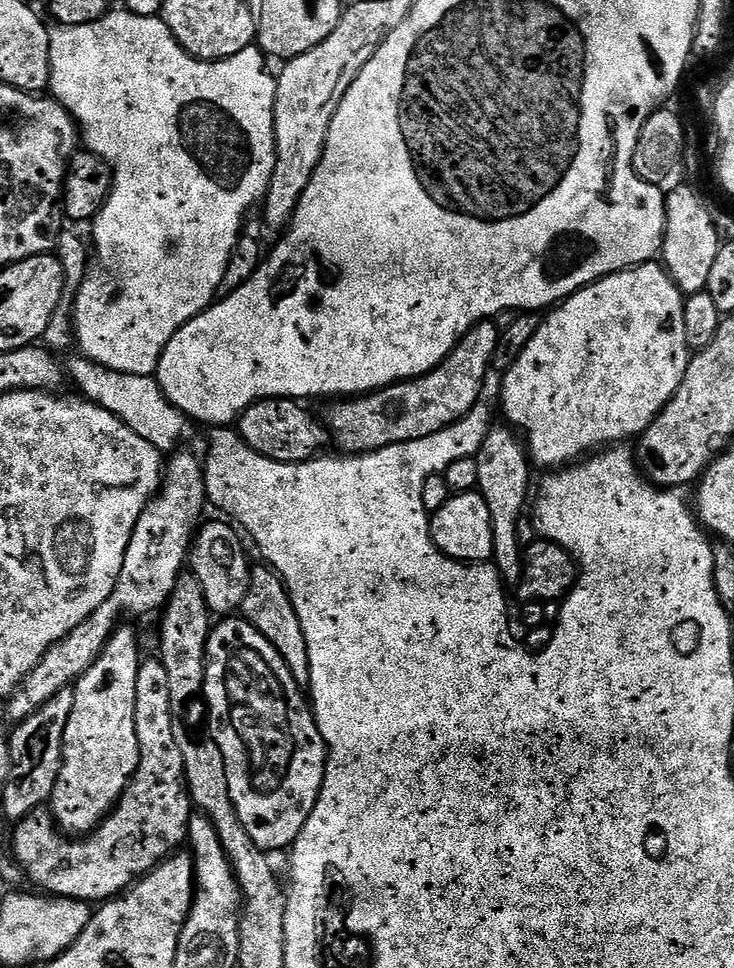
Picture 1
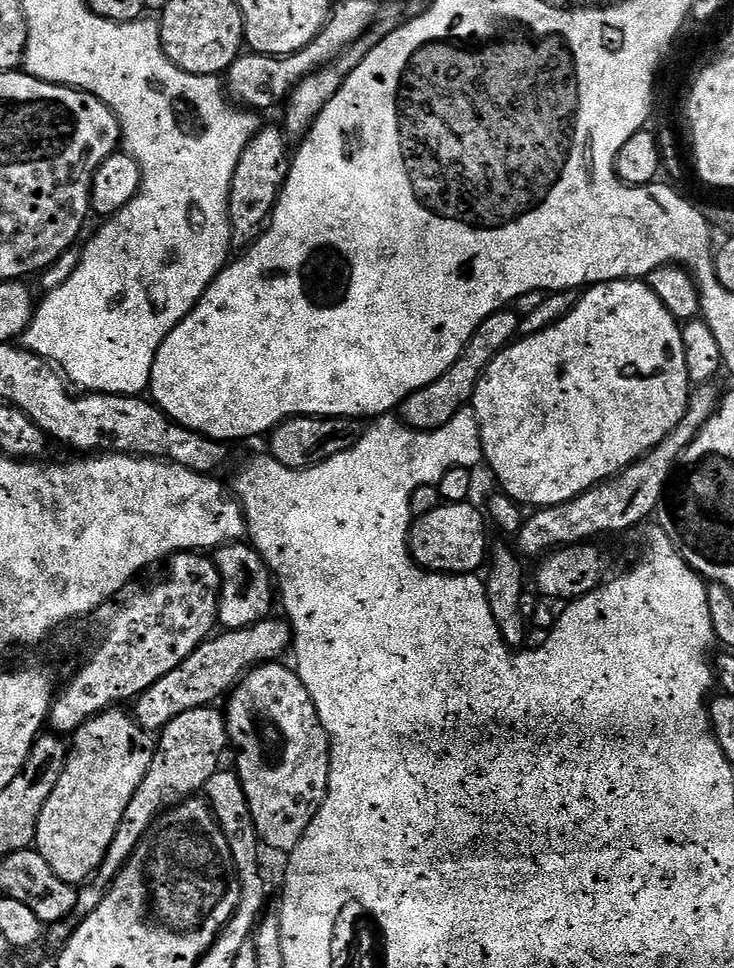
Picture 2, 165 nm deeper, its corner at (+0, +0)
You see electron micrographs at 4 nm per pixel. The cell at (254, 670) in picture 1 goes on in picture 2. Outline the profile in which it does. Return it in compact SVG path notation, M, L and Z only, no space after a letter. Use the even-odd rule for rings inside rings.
M273 662L271 664L262 664L258 668L253 668L252 671L244 673L240 677L240 683L232 689L227 697L226 703L226 719L228 721L228 738L231 747L236 748L236 764L235 771L240 774L240 781L246 790L246 802L250 802L250 810L254 814L254 826L256 832L260 835L261 841L265 845L268 844L272 848L277 848L283 854L291 853L293 848L298 846L298 842L302 838L302 834L310 826L310 822L316 817L316 812L323 804L326 794L328 793L328 766L330 763L330 745L328 735L324 733L322 722L318 718L318 710L314 706L314 702L310 698L310 694L306 690L306 686L302 686L299 676L291 667L283 668L283 663Z

